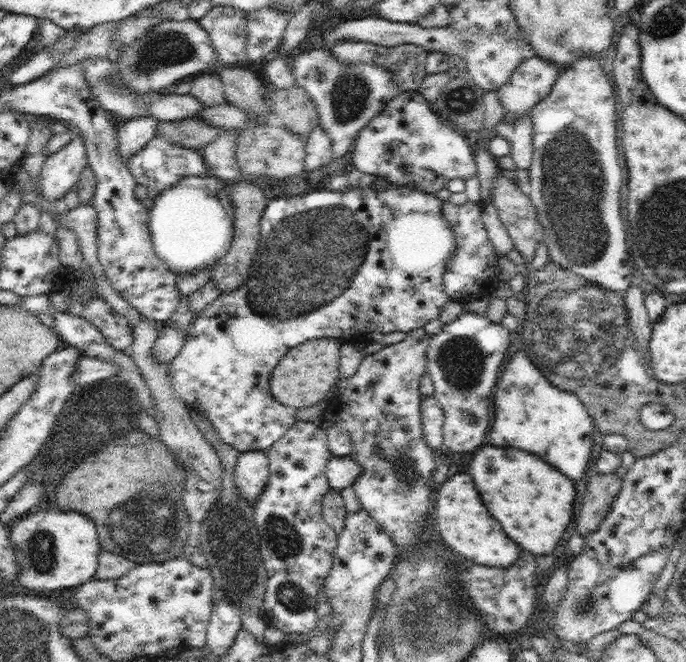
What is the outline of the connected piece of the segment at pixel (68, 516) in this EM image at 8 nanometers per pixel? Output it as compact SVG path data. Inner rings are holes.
M34 512L21 518L16 525L9 527L9 535L13 542L16 562L18 562L17 585L22 585L28 590L34 592L60 592L68 588L82 586L90 582L96 576L97 566L99 563L99 554L102 551L101 544L96 536L96 526L82 514L78 512Z

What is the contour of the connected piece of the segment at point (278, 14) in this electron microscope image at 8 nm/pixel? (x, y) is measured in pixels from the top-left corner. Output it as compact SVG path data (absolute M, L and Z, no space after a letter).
M268 7L245 16L247 63L265 62L274 57L283 40L290 16L284 9Z

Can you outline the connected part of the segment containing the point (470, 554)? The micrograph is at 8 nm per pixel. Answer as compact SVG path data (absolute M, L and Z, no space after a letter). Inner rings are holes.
M456 474L452 478L447 478L442 484L437 486L435 490L436 498L433 500L433 526L438 538L443 540L446 546L449 546L454 552L462 554L464 558L476 562L476 564L484 564L484 566L492 566L504 568L512 566L512 562L516 562L516 558L520 556L520 548L516 542L512 542L502 526L498 526L496 518L490 516L490 512L486 510L486 506L480 500L478 490L474 488L472 476L470 474Z

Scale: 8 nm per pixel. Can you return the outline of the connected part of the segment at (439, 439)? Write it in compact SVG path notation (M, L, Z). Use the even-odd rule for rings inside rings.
M434 396L423 399L420 409L424 441L427 447L437 449L443 444L444 412Z

